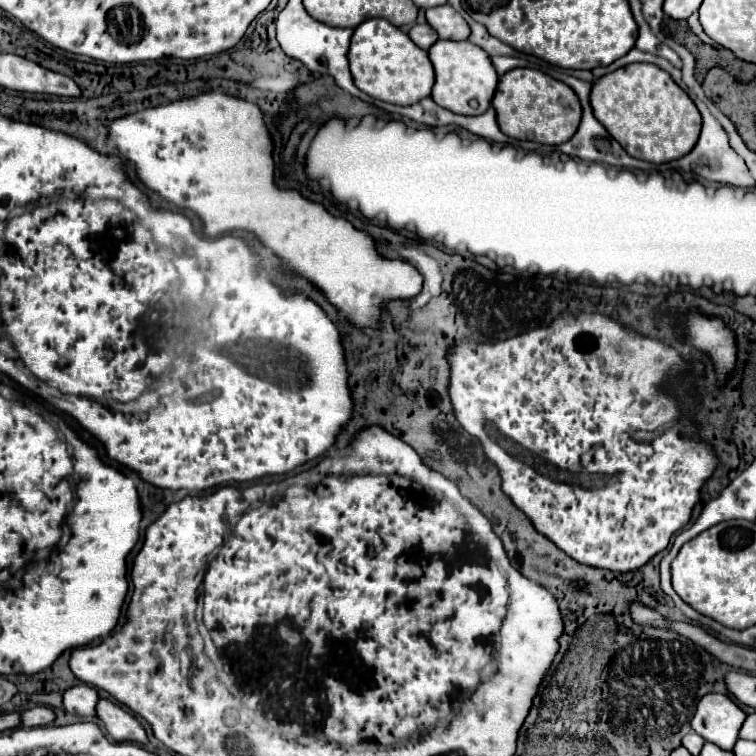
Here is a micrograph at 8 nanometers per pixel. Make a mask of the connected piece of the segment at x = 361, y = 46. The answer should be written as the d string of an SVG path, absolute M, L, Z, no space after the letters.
M366 19L354 29L348 61L356 87L380 101L412 105L428 97L434 85L434 67L428 59L428 53L414 45L404 31L386 19Z

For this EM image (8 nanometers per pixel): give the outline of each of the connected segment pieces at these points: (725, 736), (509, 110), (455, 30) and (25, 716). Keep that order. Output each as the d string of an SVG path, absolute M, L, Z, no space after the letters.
M710 693L698 701L690 725L704 741L710 741L724 751L732 751L744 719L744 711L728 695Z
M538 69L506 71L498 81L492 107L496 109L496 121L502 133L514 139L540 141L546 145L566 143L576 133L582 117L576 93L572 93L566 83L556 81Z
M438 5L438 7L426 9L426 19L428 19L428 25L436 29L440 39L464 41L470 35L468 23L450 5Z
M34 707L22 713L22 725L24 727L36 727L36 725L48 725L56 719L54 711L50 707Z

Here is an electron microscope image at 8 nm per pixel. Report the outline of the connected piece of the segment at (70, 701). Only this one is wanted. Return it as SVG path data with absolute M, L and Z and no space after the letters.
M76 685L64 691L62 703L68 713L82 715L82 717L96 717L96 701L98 693L90 685Z

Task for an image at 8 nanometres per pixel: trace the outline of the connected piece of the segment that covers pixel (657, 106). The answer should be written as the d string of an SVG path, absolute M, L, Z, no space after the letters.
M630 63L594 81L590 103L594 117L636 159L668 163L684 157L698 141L702 117L672 77L652 63Z

